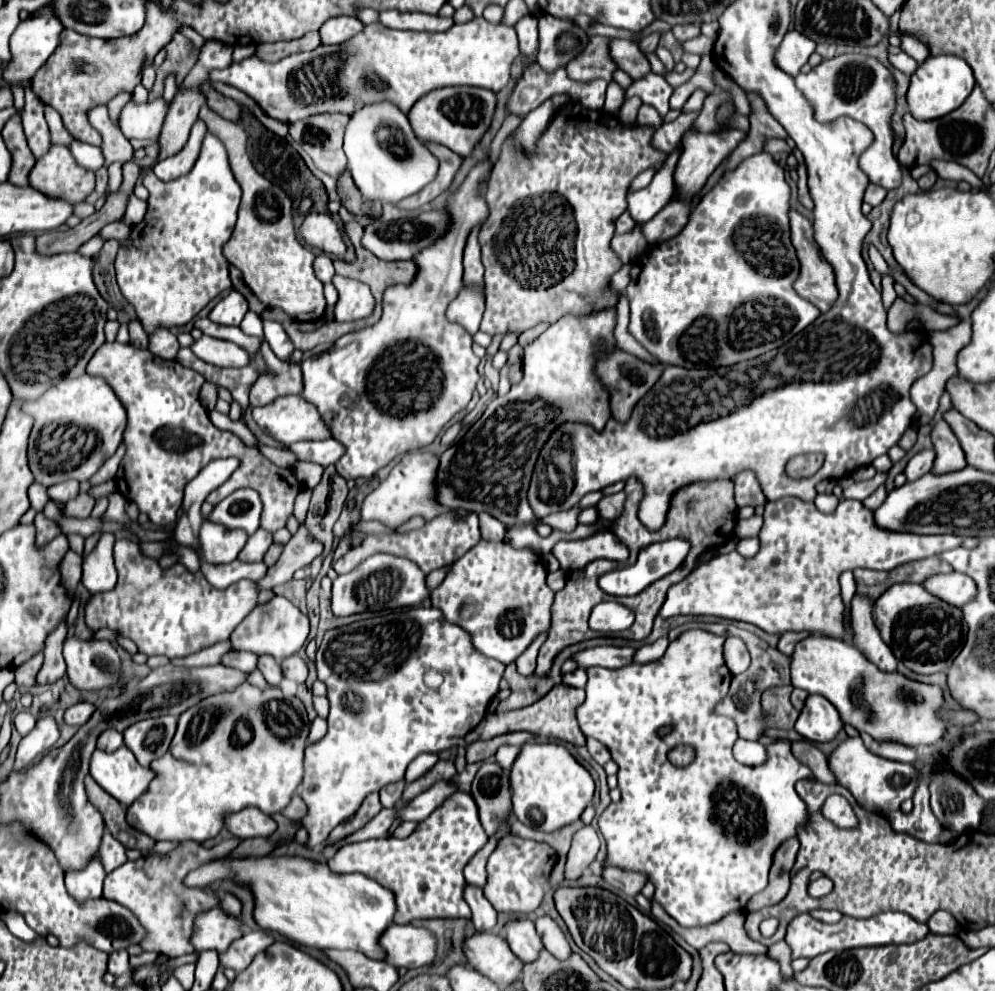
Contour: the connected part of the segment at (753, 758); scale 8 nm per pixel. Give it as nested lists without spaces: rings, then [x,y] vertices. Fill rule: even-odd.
[[[738,739],[734,745],[734,757],[750,767],[766,763],[766,747],[760,741],[748,741],[748,739]]]

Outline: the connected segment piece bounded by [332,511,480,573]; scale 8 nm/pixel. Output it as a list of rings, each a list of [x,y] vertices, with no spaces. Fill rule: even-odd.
[[[456,511],[442,513],[428,521],[424,529],[400,535],[400,533],[374,533],[366,535],[360,545],[352,547],[344,557],[340,557],[332,567],[336,573],[348,573],[352,571],[360,561],[364,561],[372,553],[392,553],[398,557],[406,557],[414,561],[424,573],[430,573],[434,569],[442,569],[446,565],[452,565],[458,557],[462,557],[466,551],[470,551],[480,541],[480,527],[478,527],[478,515],[466,513],[464,517],[458,517]]]

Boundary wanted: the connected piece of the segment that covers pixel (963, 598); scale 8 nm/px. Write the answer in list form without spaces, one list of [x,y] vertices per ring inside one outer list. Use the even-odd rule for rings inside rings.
[[[946,573],[946,575],[932,575],[928,581],[924,581],[924,587],[940,597],[942,601],[954,605],[954,607],[964,607],[966,603],[974,601],[978,589],[974,581],[964,575],[964,573]]]

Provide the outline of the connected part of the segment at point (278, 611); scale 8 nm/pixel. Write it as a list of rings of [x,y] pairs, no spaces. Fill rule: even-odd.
[[[274,597],[266,605],[254,607],[254,611],[234,629],[230,641],[238,651],[252,651],[256,655],[270,655],[276,661],[282,661],[294,653],[298,653],[308,637],[308,617],[300,613],[296,605],[292,605],[284,597]]]

